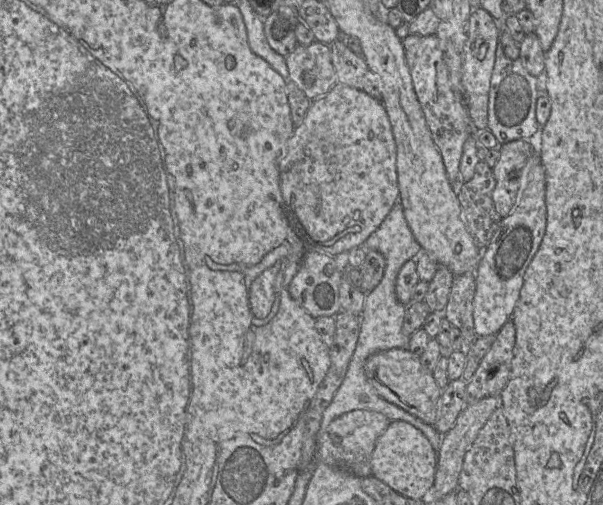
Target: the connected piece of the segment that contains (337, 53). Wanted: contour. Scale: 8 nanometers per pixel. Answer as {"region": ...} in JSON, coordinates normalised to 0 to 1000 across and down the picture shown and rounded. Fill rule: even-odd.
{"region":[[[562,79],[547,93],[561,164],[600,178],[604,150],[612,139],[605,119]]]}

